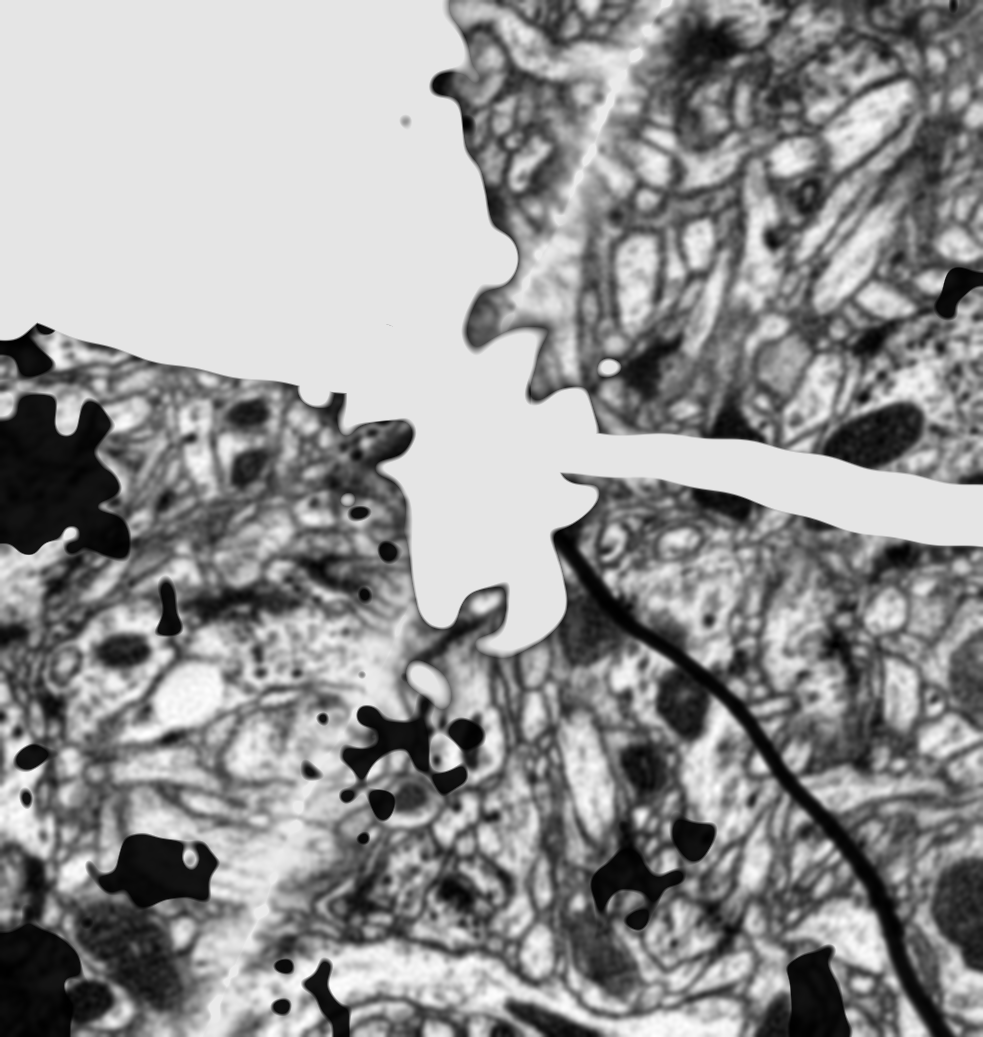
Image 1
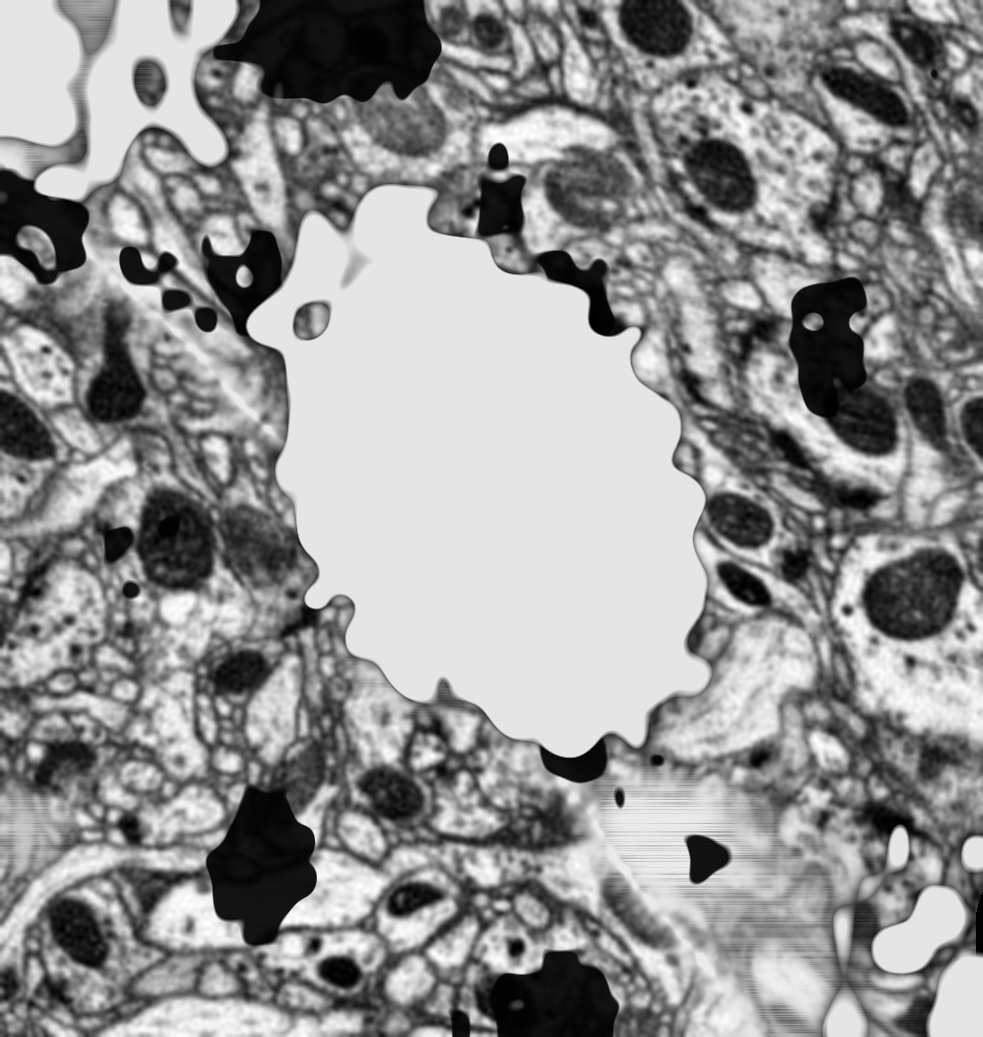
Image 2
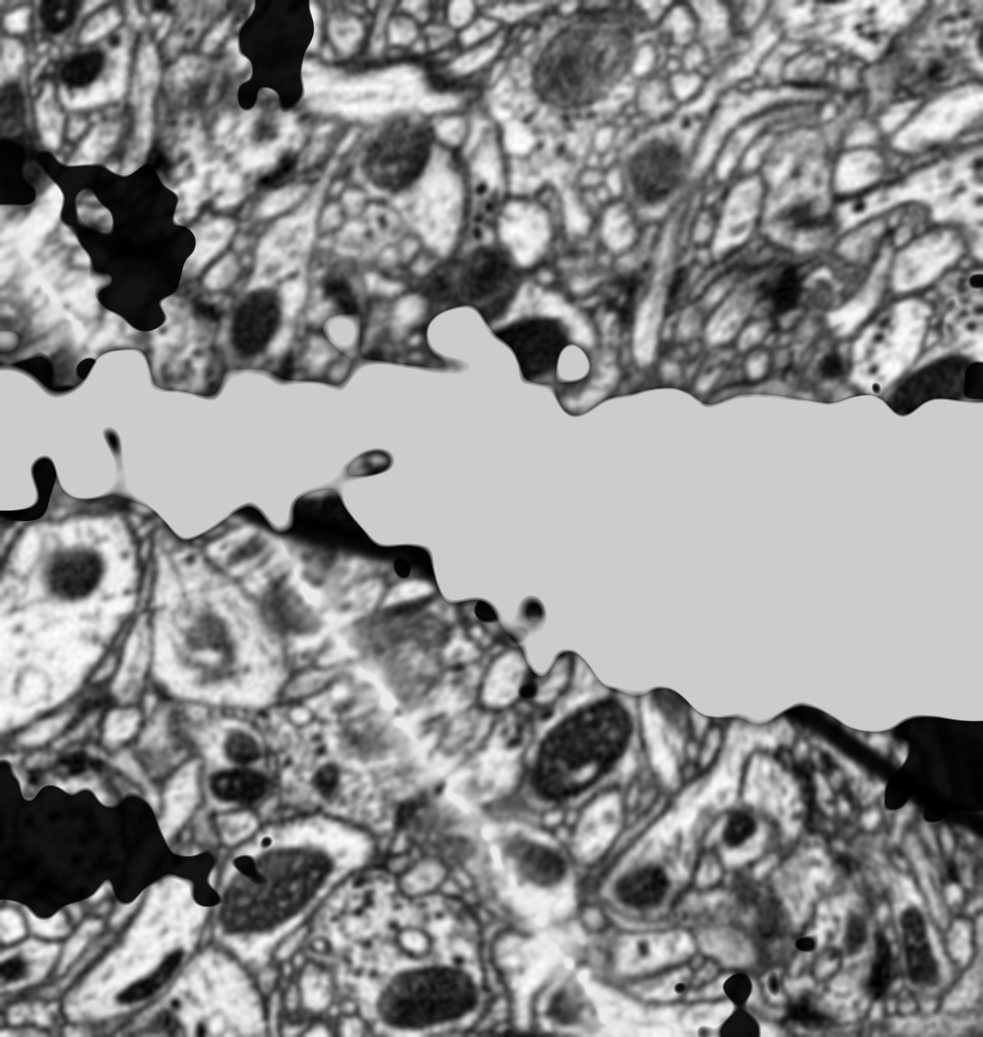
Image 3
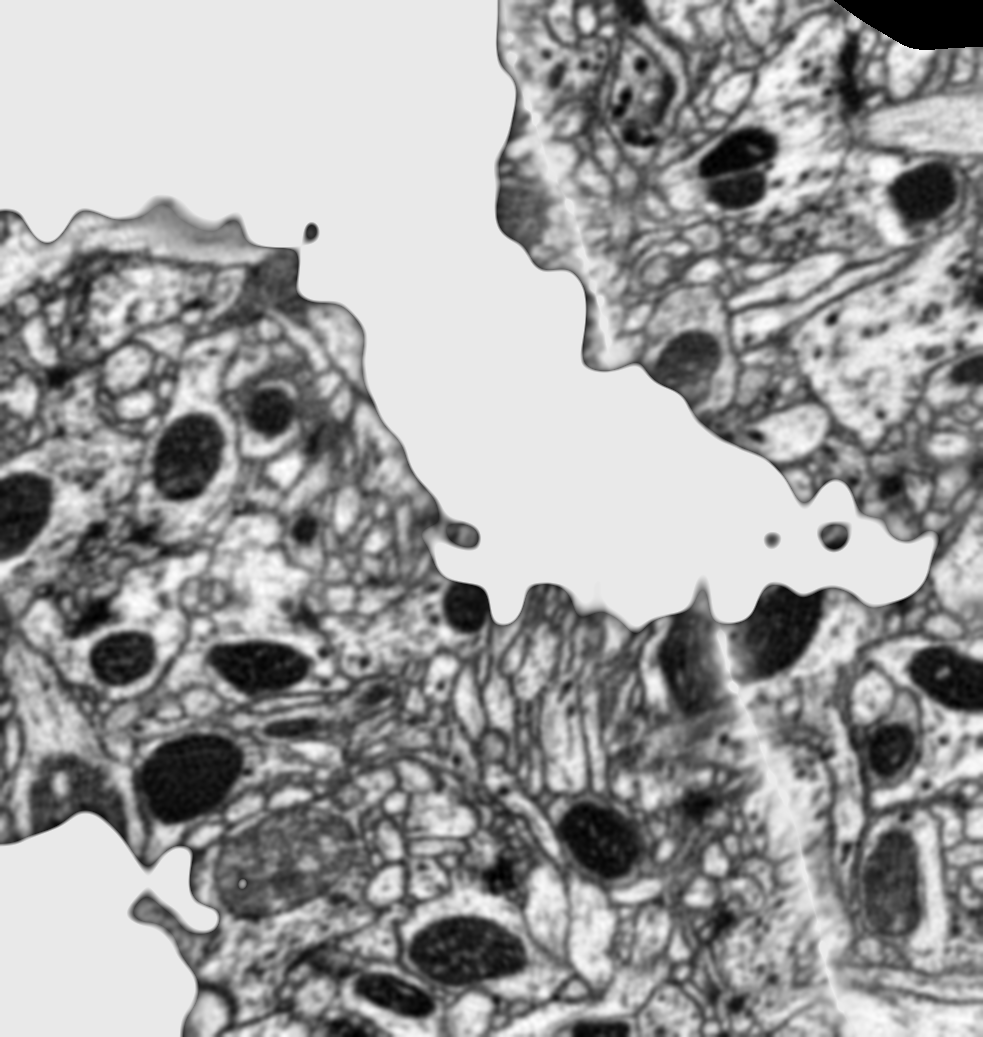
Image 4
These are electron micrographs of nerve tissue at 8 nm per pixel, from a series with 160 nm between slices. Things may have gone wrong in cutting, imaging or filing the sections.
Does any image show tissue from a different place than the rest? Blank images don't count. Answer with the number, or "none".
none

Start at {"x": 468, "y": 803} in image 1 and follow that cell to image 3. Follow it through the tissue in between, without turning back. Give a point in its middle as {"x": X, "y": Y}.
{"x": 509, "y": 675}

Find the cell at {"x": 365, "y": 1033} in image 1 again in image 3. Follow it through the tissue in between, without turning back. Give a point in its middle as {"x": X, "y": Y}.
{"x": 424, "y": 877}

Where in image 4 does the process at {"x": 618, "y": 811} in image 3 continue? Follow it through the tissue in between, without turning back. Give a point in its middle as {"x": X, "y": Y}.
{"x": 470, "y": 1019}

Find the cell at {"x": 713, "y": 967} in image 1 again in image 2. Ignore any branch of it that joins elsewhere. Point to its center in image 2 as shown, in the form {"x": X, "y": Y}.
{"x": 0, "y": 980}

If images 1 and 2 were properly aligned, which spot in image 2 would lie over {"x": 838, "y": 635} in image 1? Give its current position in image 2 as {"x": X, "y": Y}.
{"x": 35, "y": 570}

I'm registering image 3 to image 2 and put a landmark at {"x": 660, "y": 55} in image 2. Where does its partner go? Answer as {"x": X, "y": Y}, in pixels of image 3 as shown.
{"x": 325, "y": 3}

